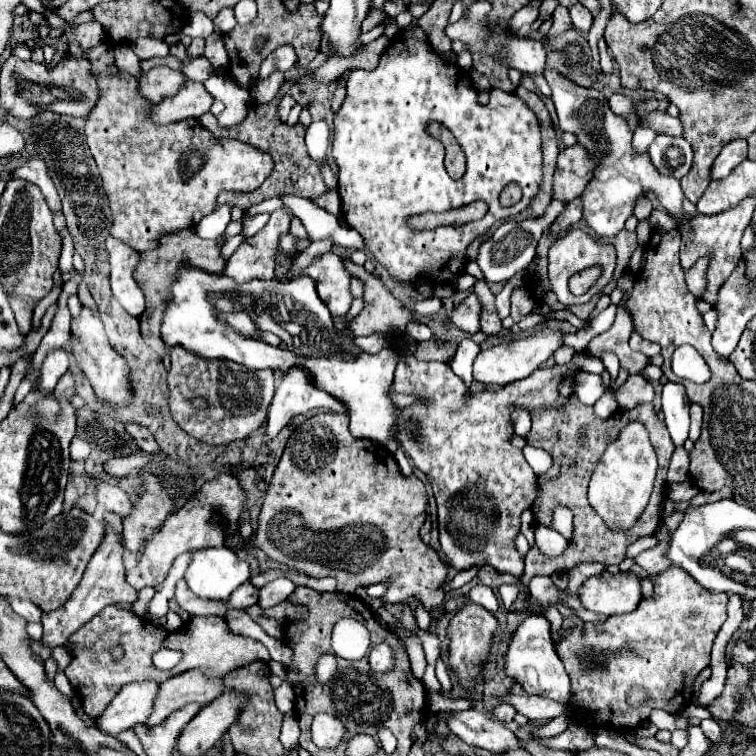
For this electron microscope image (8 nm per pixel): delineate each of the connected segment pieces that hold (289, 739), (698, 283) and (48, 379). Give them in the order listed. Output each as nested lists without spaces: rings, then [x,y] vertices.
[[[291,710],[283,716],[283,726],[281,726],[281,742],[287,746],[287,750],[291,750],[293,744],[297,744],[299,734],[301,734],[299,722],[295,718],[295,710]]]
[[[699,258],[699,262],[695,262],[695,266],[691,266],[685,272],[685,282],[689,286],[689,292],[699,300],[703,296],[703,292],[707,290],[707,262],[709,258]]]
[[[57,348],[51,350],[41,366],[41,388],[43,390],[53,390],[57,380],[63,376],[63,372],[67,372],[69,368],[69,354],[65,348]]]

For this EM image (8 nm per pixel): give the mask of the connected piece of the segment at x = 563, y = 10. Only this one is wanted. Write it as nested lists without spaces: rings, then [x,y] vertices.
[[[558,5],[553,13],[553,23],[547,34],[547,37],[543,40],[544,44],[547,44],[552,37],[555,37],[561,32],[565,32],[573,28],[573,24],[569,15],[569,9],[562,5]]]

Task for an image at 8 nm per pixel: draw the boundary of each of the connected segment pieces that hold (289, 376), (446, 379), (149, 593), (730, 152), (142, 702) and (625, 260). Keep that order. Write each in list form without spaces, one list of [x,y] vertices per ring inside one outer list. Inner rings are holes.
[[[287,370],[269,406],[267,436],[275,438],[277,432],[287,426],[295,416],[313,408],[347,414],[346,406],[338,399],[319,390],[317,386],[311,386],[311,378],[307,378],[303,370]]]
[[[413,356],[399,360],[390,392],[409,394],[417,400],[401,410],[401,440],[407,440],[403,442],[405,452],[431,482],[437,500],[441,550],[457,572],[487,564],[499,572],[521,576],[523,558],[517,554],[513,538],[521,526],[521,512],[535,500],[537,476],[523,452],[511,444],[515,434],[511,412],[523,408],[533,414],[537,408],[555,406],[559,386],[569,378],[569,372],[579,372],[575,362],[539,368],[535,374],[497,390],[467,394],[465,382],[451,366],[419,362]],[[411,420],[415,422],[413,430],[407,428]]]
[[[145,587],[138,592],[137,600],[132,604],[132,609],[138,616],[144,616],[149,602],[153,598],[156,590],[154,587]]]
[[[733,140],[729,142],[721,154],[715,158],[713,166],[711,166],[711,180],[719,180],[725,178],[727,174],[731,174],[731,170],[735,166],[739,166],[743,160],[747,158],[747,142],[745,140]]]
[[[143,680],[131,682],[121,688],[115,700],[107,706],[107,710],[99,718],[99,728],[111,736],[133,728],[139,722],[147,720],[151,714],[151,706],[155,702],[155,694],[159,694],[159,682]]]
[[[623,230],[617,238],[613,238],[613,246],[617,248],[617,268],[615,268],[615,276],[613,280],[617,280],[629,264],[629,256],[635,252],[637,248],[637,234],[631,234],[627,230]]]

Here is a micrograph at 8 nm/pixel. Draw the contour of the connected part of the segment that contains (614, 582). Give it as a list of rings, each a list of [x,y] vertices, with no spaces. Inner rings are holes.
[[[603,572],[599,576],[589,578],[581,586],[579,594],[587,610],[605,616],[625,614],[635,610],[637,604],[643,600],[641,576],[635,572],[619,572],[619,574]]]

